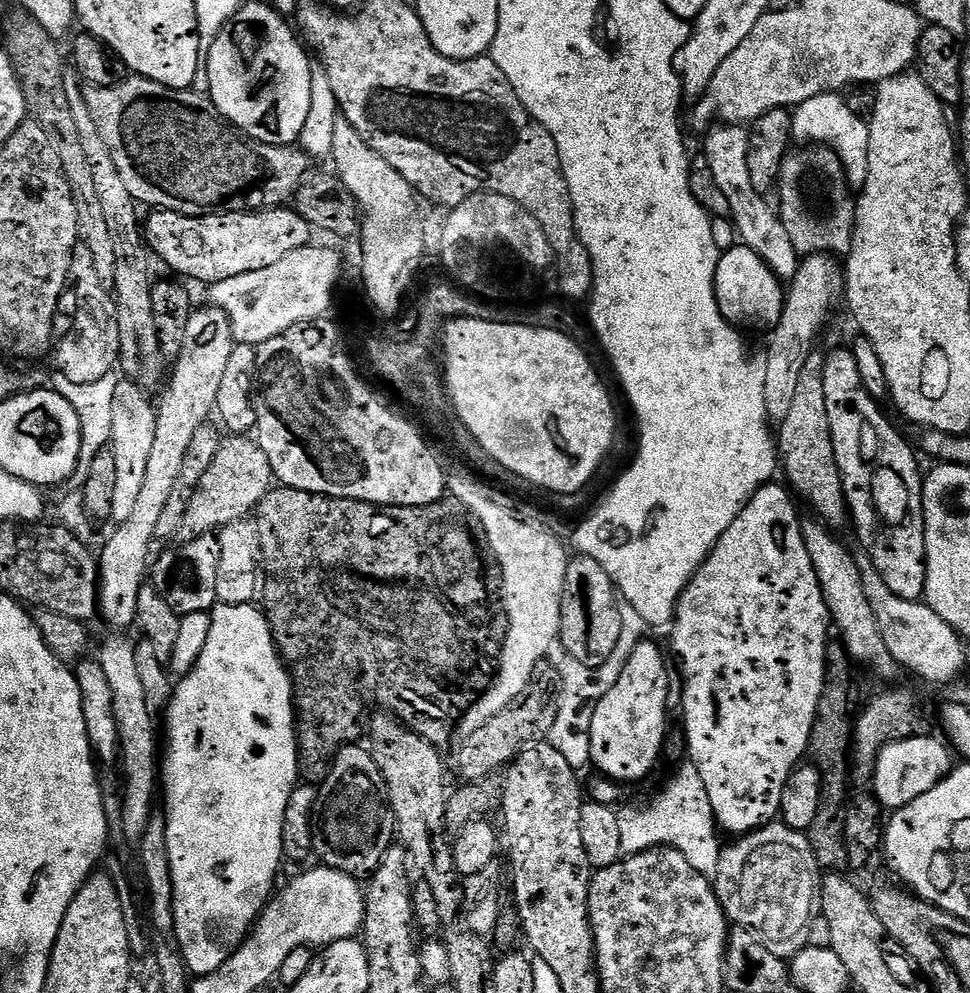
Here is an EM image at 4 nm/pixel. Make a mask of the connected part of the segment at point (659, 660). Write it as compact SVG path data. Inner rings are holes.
M645 638L634 648L622 674L601 698L590 726L591 763L610 780L640 780L656 764L668 732L668 664L656 644Z

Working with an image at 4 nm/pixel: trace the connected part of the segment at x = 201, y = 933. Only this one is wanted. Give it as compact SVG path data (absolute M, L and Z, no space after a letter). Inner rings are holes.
M217 603L210 612L210 635L206 638L206 647L198 654L198 662L175 685L172 701L162 720L162 736L168 739L168 745L162 748L162 800L164 796L164 821L166 822L166 850L170 854L170 874L174 878L174 926L176 940L180 943L180 953L184 955L184 964L193 977L208 976L218 966L238 950L238 946L252 931L257 916L264 910L277 887L276 875L284 860L282 850L282 826L290 794L298 784L296 767L296 709L292 702L292 677L276 650L272 641L272 631L263 611L252 604Z

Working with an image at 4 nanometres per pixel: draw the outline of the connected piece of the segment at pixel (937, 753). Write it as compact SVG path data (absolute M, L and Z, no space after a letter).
M932 734L911 736L888 744L881 750L876 759L876 769L870 787L873 788L871 791L885 809L895 810L914 802L914 798L926 794L926 790L934 790L934 786L938 786L938 782L942 782L952 771L953 753L949 745L943 739L940 740L935 740Z

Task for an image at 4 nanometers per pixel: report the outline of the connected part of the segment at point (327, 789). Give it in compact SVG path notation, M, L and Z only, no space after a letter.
M355 743L340 749L331 770L328 771L328 777L319 785L316 810L312 817L312 851L317 857L320 855L319 863L325 868L345 872L347 876L368 878L378 870L386 850L393 847L397 831L394 810L388 801L386 782L374 762L371 751L367 747L360 747L359 743Z

